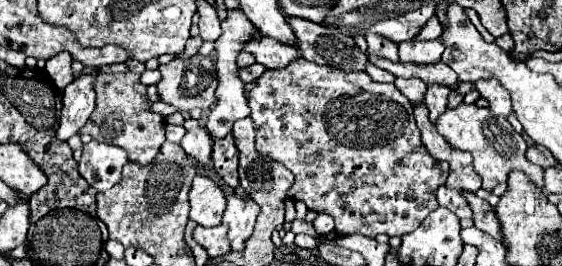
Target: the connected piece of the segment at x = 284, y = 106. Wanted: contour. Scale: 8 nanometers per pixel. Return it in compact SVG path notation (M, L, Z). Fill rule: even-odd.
M296 58L286 68L264 70L264 74L254 80L254 88L248 94L248 106L252 110L250 118L254 120L254 128L256 128L256 152L262 154L262 156L270 156L276 162L282 162L294 174L294 184L290 186L288 196L292 200L302 200L308 206L308 210L312 210L312 212L330 214L336 222L336 232L338 234L362 234L362 236L368 236L368 238L376 238L378 234L404 236L404 234L416 230L422 224L422 220L432 210L438 208L436 190L446 182L448 168L442 162L434 160L426 152L426 148L422 148L420 132L418 132L418 126L414 124L412 104L410 104L410 100L406 100L406 96L394 84L374 82L366 72L344 72L340 68L314 64L306 58Z

